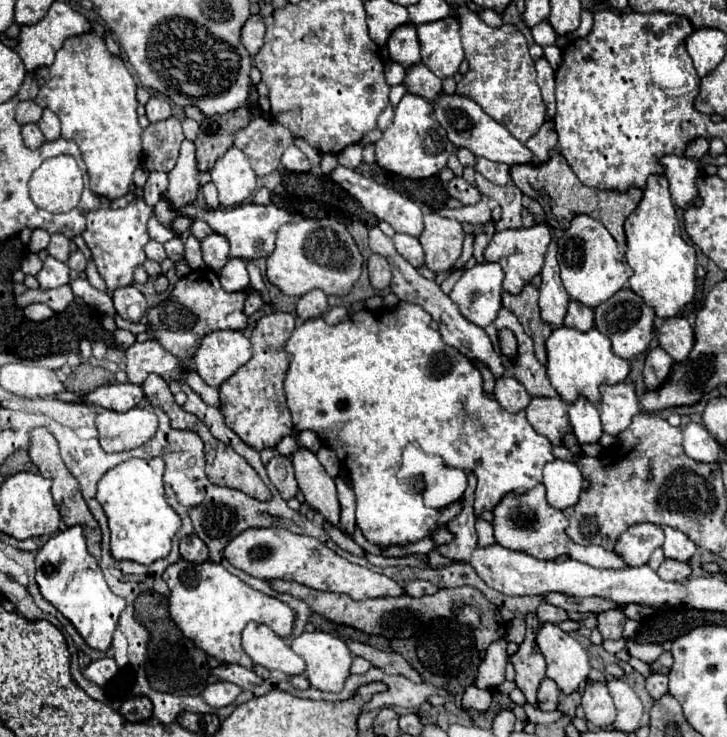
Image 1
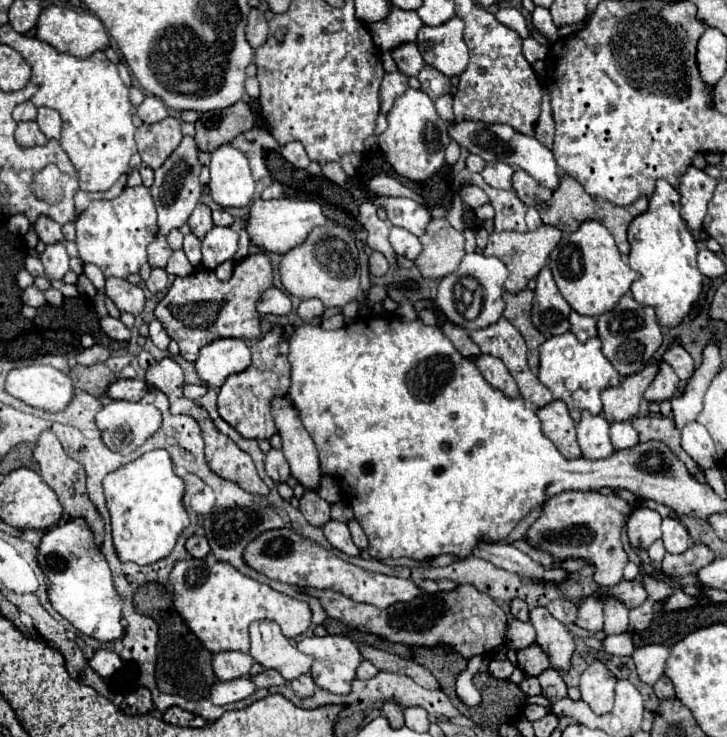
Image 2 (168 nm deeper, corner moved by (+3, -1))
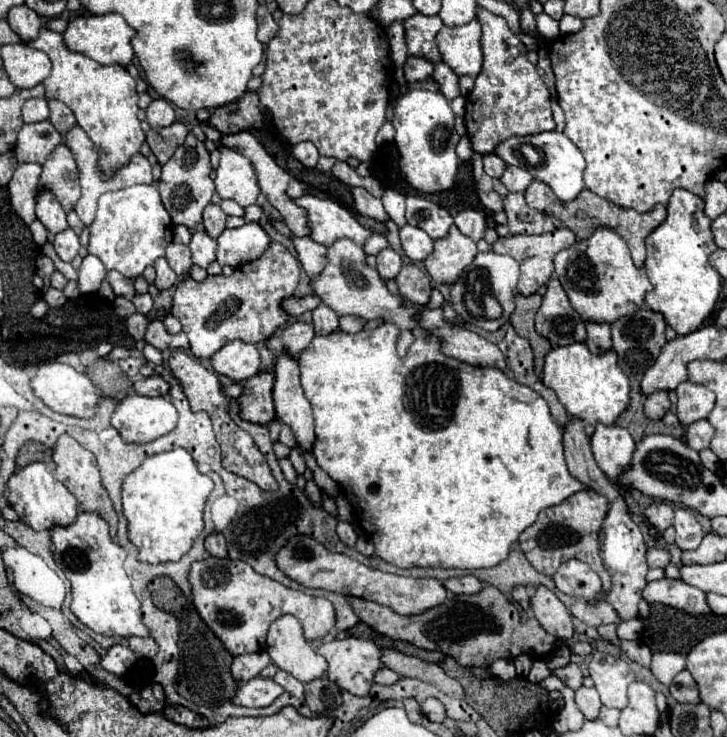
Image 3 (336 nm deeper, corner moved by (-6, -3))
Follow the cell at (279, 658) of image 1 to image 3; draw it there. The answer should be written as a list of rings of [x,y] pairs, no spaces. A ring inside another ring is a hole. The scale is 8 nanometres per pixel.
[[[293,615],[279,617],[267,631],[267,653],[271,661],[301,683],[323,677],[327,671],[327,661],[317,655],[317,647],[303,637],[301,623]]]

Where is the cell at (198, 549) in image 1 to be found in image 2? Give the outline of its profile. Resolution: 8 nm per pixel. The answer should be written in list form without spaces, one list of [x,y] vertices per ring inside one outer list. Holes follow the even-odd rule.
[[[194,535],[186,541],[186,549],[192,557],[198,557],[198,559],[204,559],[208,553],[210,553],[210,545],[206,541],[204,535]]]

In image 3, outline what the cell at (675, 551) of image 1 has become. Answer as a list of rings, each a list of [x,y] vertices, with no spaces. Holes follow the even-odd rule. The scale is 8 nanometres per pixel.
[[[679,507],[675,511],[675,521],[673,527],[677,531],[677,547],[681,551],[689,551],[689,549],[697,549],[701,539],[703,539],[703,531],[699,521],[695,519],[695,515],[689,509]]]

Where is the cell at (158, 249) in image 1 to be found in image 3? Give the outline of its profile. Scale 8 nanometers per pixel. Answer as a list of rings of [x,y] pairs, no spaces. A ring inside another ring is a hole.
[[[169,243],[165,249],[165,259],[169,263],[169,267],[177,273],[177,275],[187,275],[191,269],[191,251],[187,245],[181,243]]]

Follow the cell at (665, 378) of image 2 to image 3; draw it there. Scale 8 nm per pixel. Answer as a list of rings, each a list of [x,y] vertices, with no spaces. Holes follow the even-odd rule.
[[[655,391],[647,397],[647,403],[645,403],[645,415],[649,419],[661,419],[671,407],[671,401],[669,401],[669,393],[667,391]]]

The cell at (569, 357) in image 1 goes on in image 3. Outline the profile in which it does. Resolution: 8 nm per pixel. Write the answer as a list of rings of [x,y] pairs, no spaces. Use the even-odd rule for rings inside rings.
[[[585,343],[555,347],[545,357],[543,383],[553,389],[571,417],[585,421],[585,431],[591,435],[597,421],[613,425],[629,403],[629,377],[617,365],[617,355],[609,349],[593,355]]]

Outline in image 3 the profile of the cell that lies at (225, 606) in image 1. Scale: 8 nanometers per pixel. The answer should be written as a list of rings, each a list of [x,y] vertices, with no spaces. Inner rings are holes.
[[[217,557],[195,561],[189,571],[189,583],[197,613],[211,627],[211,631],[223,641],[225,649],[231,655],[263,651],[269,623],[287,613],[295,615],[301,621],[305,639],[309,641],[321,639],[335,623],[335,611],[331,601],[289,589],[269,577],[255,573],[253,567],[241,561],[217,559]]]

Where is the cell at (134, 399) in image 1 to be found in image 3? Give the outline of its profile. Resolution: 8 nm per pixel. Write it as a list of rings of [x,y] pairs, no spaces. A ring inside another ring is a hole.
[[[151,375],[145,379],[137,379],[133,383],[133,391],[145,397],[157,397],[157,395],[167,395],[169,385],[163,381],[161,375]]]

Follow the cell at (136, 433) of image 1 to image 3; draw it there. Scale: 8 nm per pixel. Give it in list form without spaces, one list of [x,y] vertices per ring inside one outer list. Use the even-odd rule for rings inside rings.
[[[127,395],[111,415],[111,425],[119,431],[125,443],[151,443],[161,435],[169,433],[177,425],[177,409],[165,397],[141,397],[141,395]]]

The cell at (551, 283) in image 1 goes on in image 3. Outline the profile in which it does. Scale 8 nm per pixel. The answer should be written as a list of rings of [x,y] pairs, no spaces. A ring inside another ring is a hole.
[[[555,273],[547,283],[543,305],[535,315],[535,329],[545,339],[549,339],[553,347],[585,341],[585,321],[571,307],[571,301]]]

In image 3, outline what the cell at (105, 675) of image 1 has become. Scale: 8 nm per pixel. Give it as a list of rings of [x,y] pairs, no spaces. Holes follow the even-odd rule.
[[[113,645],[101,659],[101,667],[113,675],[123,675],[135,663],[135,653],[125,645]]]

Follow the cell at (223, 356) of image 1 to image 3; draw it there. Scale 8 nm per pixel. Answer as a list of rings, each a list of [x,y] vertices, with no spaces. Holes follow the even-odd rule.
[[[231,341],[211,357],[211,365],[217,375],[225,375],[239,383],[259,373],[259,349],[251,343]]]

